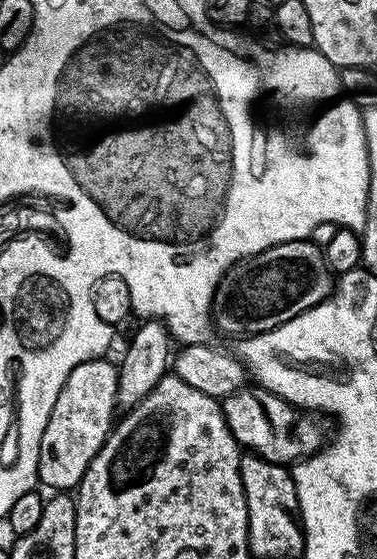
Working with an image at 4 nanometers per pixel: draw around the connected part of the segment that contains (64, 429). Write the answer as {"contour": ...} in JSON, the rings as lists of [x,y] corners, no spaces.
{"contour":[[[100,357],[77,365],[77,369],[69,373],[69,381],[61,385],[61,393],[57,393],[57,405],[53,405],[53,413],[49,413],[49,425],[45,425],[45,433],[41,433],[41,453],[39,454],[38,482],[52,487],[50,489],[52,492],[67,493],[78,488],[83,474],[89,469],[93,457],[103,448],[103,443],[116,422],[119,369],[114,362],[110,363],[109,360],[110,358]]]}

